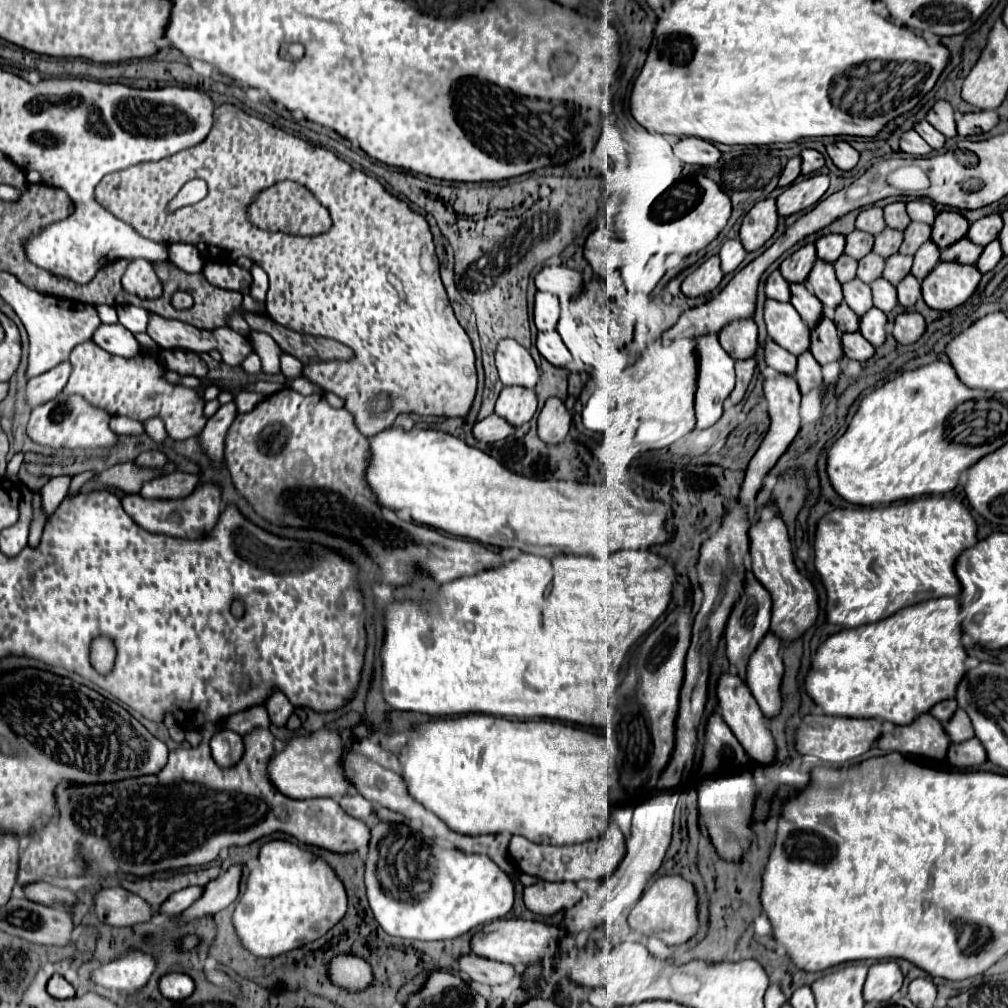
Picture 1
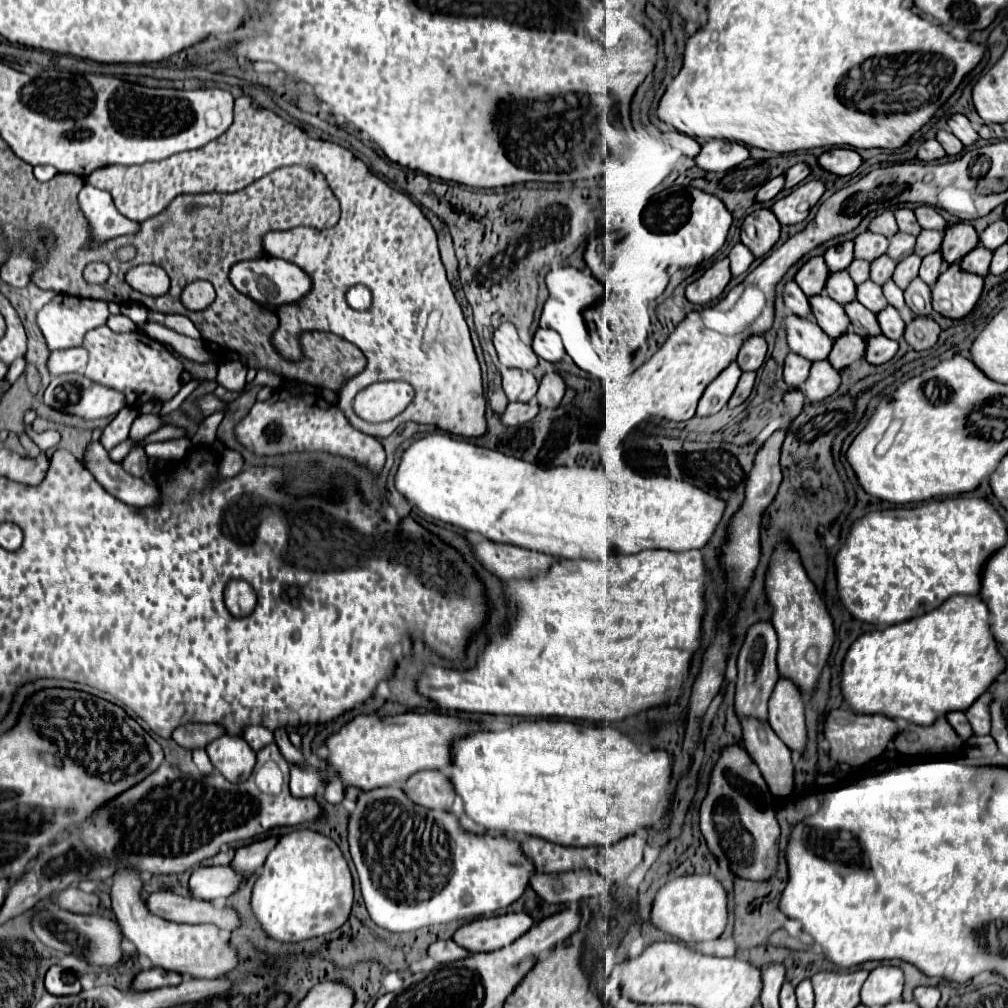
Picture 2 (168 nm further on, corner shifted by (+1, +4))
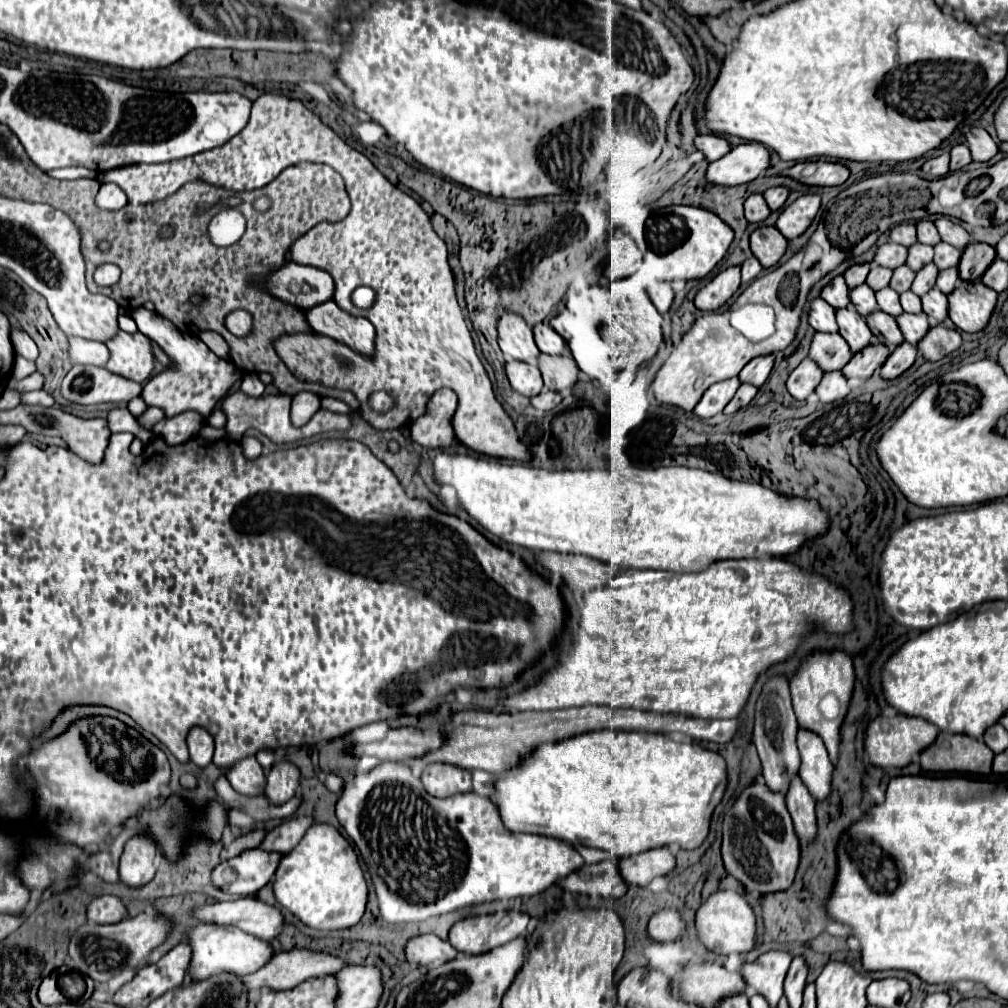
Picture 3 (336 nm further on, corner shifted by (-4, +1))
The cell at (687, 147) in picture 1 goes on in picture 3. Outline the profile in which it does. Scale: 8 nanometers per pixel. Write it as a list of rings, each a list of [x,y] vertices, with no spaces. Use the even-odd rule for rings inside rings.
[[[743,143],[733,147],[733,151],[719,161],[709,163],[707,177],[709,181],[725,187],[749,183],[769,167],[769,159],[771,155],[763,145]]]

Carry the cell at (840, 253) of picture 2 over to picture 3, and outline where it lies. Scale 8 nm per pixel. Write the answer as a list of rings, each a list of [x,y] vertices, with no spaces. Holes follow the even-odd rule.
[[[869,263],[849,267],[849,269],[845,271],[845,275],[843,275],[845,281],[847,281],[847,285],[849,285],[849,289],[855,289],[855,287],[863,285],[863,283],[865,283],[865,277],[867,277],[867,273],[869,273],[869,269],[871,269]]]

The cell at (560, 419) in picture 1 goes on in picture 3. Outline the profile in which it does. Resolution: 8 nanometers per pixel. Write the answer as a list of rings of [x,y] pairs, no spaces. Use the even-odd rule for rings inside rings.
[[[541,353],[537,357],[537,367],[543,375],[545,387],[551,389],[551,391],[571,389],[577,383],[577,377],[579,377],[577,363],[571,357],[565,357],[565,355],[549,357],[549,355]]]

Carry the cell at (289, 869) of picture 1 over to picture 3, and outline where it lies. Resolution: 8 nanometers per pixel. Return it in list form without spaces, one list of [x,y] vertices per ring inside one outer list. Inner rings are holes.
[[[315,823],[301,843],[283,855],[273,877],[277,901],[313,929],[347,929],[359,923],[367,905],[367,881],[355,849],[327,823]]]

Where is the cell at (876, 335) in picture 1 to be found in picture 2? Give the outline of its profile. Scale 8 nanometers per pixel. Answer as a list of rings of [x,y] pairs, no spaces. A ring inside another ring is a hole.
[[[886,306],[884,310],[880,310],[876,314],[876,318],[878,318],[880,330],[882,330],[882,334],[886,338],[892,338],[892,340],[902,338],[906,324],[904,324],[904,320],[900,318],[900,314],[898,314],[898,310],[894,306]]]

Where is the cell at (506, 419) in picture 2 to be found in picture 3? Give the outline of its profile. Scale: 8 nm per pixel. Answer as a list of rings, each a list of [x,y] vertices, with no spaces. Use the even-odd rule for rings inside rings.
[[[543,391],[543,393],[539,393],[537,397],[533,397],[531,399],[531,405],[533,407],[537,407],[537,409],[543,409],[543,411],[547,411],[547,409],[553,409],[553,407],[557,407],[559,403],[561,403],[561,393],[553,393],[553,391]]]

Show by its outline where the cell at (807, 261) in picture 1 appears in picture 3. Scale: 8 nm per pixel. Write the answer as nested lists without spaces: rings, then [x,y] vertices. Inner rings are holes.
[[[839,275],[835,277],[823,291],[821,291],[821,297],[833,305],[835,309],[843,309],[843,307],[849,307],[849,287],[845,285],[845,279]]]

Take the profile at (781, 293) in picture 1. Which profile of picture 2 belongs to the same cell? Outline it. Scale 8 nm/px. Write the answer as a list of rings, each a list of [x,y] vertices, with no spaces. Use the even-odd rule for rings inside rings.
[[[792,280],[784,282],[784,304],[790,312],[794,312],[796,316],[810,316],[810,304],[808,304],[808,296],[800,290],[800,286]]]

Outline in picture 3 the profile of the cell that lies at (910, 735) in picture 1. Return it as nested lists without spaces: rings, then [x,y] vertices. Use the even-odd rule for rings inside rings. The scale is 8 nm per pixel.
[[[941,733],[937,741],[921,753],[925,771],[965,771],[989,775],[995,753],[979,739],[961,733]]]

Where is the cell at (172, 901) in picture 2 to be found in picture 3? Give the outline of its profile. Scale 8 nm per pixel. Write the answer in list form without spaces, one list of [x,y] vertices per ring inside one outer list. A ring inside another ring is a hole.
[[[255,897],[205,905],[197,909],[195,915],[207,923],[235,925],[263,941],[275,939],[285,925],[285,917],[277,907],[271,907]]]

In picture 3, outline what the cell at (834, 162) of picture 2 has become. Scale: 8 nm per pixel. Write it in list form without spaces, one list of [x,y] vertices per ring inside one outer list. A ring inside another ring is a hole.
[[[805,161],[797,163],[779,175],[791,177],[803,185],[813,185],[813,187],[833,187],[841,185],[849,177],[849,169],[843,167],[841,163],[829,163],[829,161]]]

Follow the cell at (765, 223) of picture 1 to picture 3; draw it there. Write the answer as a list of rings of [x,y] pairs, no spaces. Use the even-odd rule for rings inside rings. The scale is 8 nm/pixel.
[[[759,227],[751,235],[751,251],[765,269],[773,267],[783,257],[785,249],[787,239],[779,233],[777,227]]]

